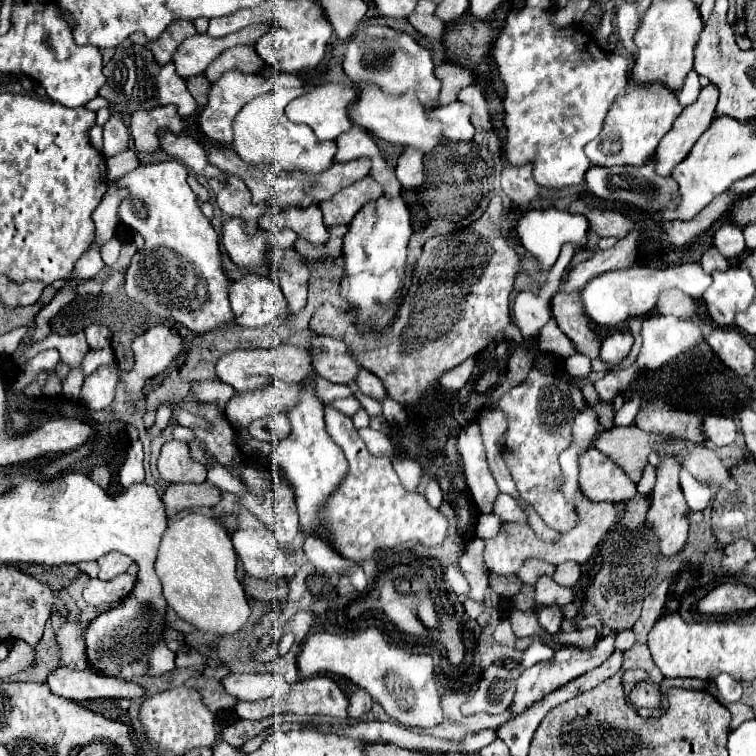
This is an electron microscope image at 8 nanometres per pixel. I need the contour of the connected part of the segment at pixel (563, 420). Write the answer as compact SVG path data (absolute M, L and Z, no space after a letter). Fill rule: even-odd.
M532 370L520 386L508 390L500 398L498 408L506 414L508 420L502 456L518 494L528 504L532 504L532 508L550 528L558 532L572 530L578 524L578 506L572 500L566 500L562 492L562 470L558 456L564 448L570 446L570 430L576 414L586 408L582 390L572 386L570 380Z

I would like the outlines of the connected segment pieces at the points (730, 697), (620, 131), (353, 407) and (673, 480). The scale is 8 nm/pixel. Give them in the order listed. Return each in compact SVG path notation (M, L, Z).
M720 674L720 676L714 680L714 684L718 686L720 696L722 696L726 702L736 702L736 700L740 700L740 696L742 696L742 684L736 682L734 678L730 678L728 674Z
M634 86L612 102L604 120L604 130L586 146L586 156L594 166L644 166L654 156L660 138L672 128L680 112L682 106L676 92L664 86Z
M354 396L338 398L338 400L332 402L332 406L336 406L336 410L340 410L340 412L346 414L346 416L354 416L354 414L360 410L360 402L358 402Z
M660 456L660 466L658 466L658 482L656 482L656 488L654 492L650 494L650 510L646 514L646 528L654 530L654 534L660 538L660 554L670 558L670 556L676 556L684 544L686 544L686 538L688 538L688 530L690 530L690 522L688 522L688 504L684 500L684 494L682 494L682 488L680 488L680 480L678 480L678 474L680 474L682 466L676 466L672 458L668 456Z

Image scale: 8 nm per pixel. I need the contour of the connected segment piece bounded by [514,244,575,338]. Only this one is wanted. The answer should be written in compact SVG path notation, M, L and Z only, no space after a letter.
M566 244L560 258L556 260L556 264L550 268L550 274L548 274L548 280L546 284L540 288L538 294L534 292L520 292L516 296L516 302L514 302L514 318L516 318L516 326L520 328L522 336L528 338L528 336L536 336L540 332L540 328L544 326L544 322L550 320L550 298L552 294L558 290L558 284L560 284L560 278L562 278L562 272L566 270L572 254L575 253L574 246L572 244Z

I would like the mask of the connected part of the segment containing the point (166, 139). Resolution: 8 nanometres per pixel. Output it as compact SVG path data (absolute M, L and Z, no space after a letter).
M164 130L164 132L160 132L160 146L168 154L172 154L172 158L176 158L184 166L188 166L194 174L226 182L226 174L208 162L204 148L196 140L192 140L190 136Z

